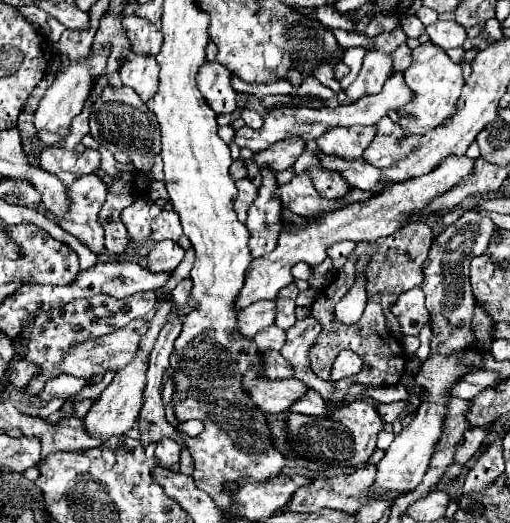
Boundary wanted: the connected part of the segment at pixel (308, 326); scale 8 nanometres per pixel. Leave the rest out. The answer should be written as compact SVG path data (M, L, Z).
M312 317L296 321L294 327L286 331L286 343L280 349L280 355L290 363L290 367L294 367L294 379L316 389L325 402L330 403L334 387L312 373L310 359L308 359L310 347L314 345L318 333L320 333L320 325Z

